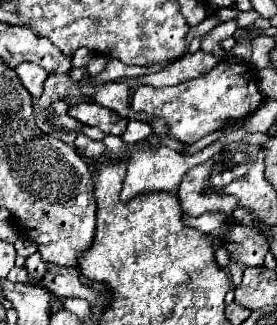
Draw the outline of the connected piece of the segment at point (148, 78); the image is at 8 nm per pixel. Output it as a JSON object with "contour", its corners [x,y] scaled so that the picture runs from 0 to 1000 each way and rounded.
{"contour":[[[675,163],[661,169],[646,188],[610,194],[596,212],[581,212],[574,225],[552,231],[509,231],[487,249],[502,262],[552,262],[552,268],[596,268],[596,262],[646,262],[675,243],[740,231],[755,212],[769,212],[769,200],[783,200],[791,182],[769,175],[762,163]]]}

